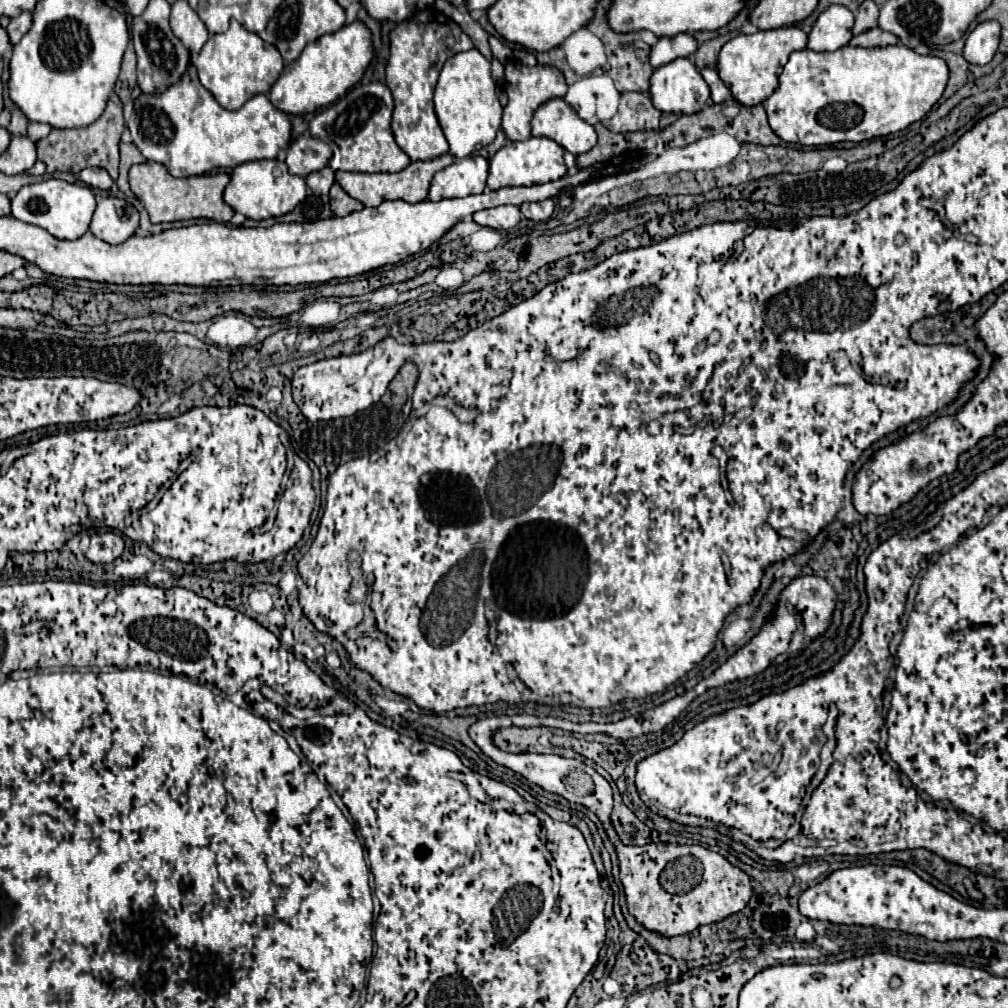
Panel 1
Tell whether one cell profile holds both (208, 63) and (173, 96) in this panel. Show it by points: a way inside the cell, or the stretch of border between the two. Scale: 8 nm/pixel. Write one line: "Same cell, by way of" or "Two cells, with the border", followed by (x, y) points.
Two cells, with the border (191, 60), (196, 66), (200, 83), (212, 93), (214, 99), (224, 109), (238, 110), (254, 95), (267, 94)

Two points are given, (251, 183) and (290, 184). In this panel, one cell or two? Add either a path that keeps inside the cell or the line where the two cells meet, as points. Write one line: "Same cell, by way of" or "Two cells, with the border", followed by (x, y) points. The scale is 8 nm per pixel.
Same cell, by way of (253, 188)

